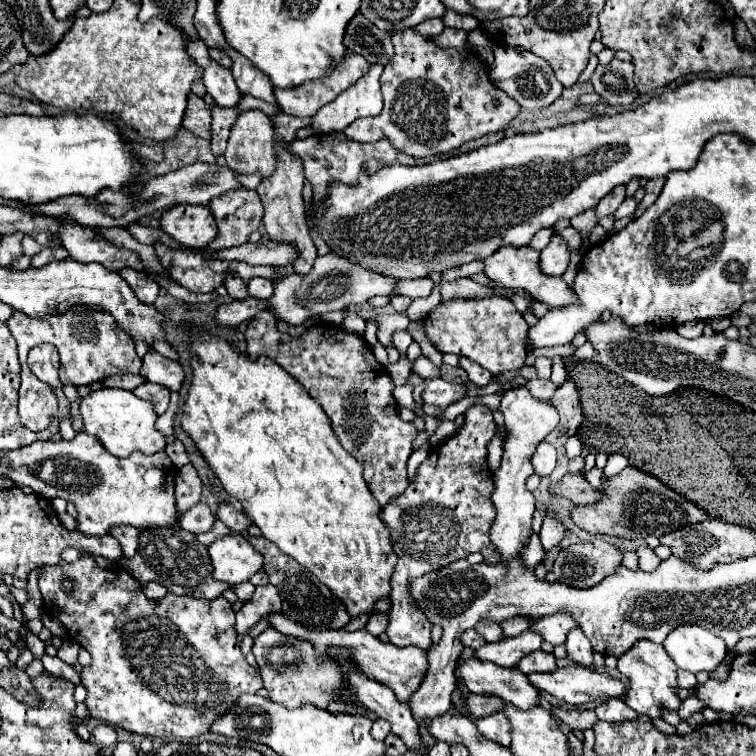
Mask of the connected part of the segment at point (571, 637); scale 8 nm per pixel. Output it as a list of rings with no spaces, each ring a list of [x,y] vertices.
[[[574,628],[568,636],[566,636],[566,652],[568,658],[582,664],[582,666],[590,666],[592,664],[592,646],[586,638],[586,634],[580,628]]]

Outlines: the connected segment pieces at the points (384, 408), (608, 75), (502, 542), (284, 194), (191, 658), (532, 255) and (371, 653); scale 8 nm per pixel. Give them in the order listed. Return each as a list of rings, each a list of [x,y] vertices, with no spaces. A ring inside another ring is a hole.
[[[268,312],[256,314],[246,328],[248,356],[272,358],[290,376],[294,376],[304,390],[322,406],[332,420],[332,430],[340,444],[364,464],[364,478],[380,506],[390,504],[408,488],[406,462],[412,454],[412,442],[418,430],[412,422],[404,422],[396,414],[396,400],[392,396],[394,382],[388,370],[376,362],[370,346],[362,336],[342,330],[336,324],[316,322],[300,336],[290,336],[278,330],[276,320]]]
[[[614,58],[608,66],[598,66],[592,84],[596,94],[602,96],[602,102],[610,106],[630,106],[638,98],[632,62]]]
[[[524,386],[512,388],[504,394],[500,402],[500,412],[504,414],[504,424],[508,428],[508,440],[504,442],[502,464],[494,472],[496,492],[492,494],[492,502],[498,510],[498,516],[490,528],[490,538],[492,538],[492,544],[502,554],[502,562],[506,562],[508,558],[520,554],[522,546],[528,542],[532,533],[532,514],[536,506],[534,506],[532,492],[526,490],[526,480],[534,473],[533,466],[530,466],[530,454],[536,448],[536,444],[542,442],[546,434],[554,430],[554,426],[558,424],[558,412],[550,402],[534,400]]]
[[[278,144],[278,166],[274,170],[274,174],[268,178],[268,180],[262,180],[260,186],[256,188],[262,204],[264,204],[264,226],[266,226],[266,232],[272,240],[280,240],[280,242],[292,242],[298,246],[298,260],[292,264],[294,270],[298,274],[310,274],[312,272],[312,264],[316,260],[316,246],[308,234],[308,226],[306,226],[306,216],[304,216],[304,196],[302,196],[302,190],[304,190],[304,174],[302,174],[302,162],[294,156],[294,154],[288,154],[282,144]]]
[[[82,556],[80,560],[76,562],[58,562],[54,566],[44,566],[42,574],[40,574],[40,592],[44,596],[44,604],[46,604],[46,610],[50,614],[54,614],[66,628],[68,632],[72,634],[72,638],[82,646],[86,648],[90,654],[92,654],[92,664],[82,668],[80,672],[80,680],[82,680],[82,686],[86,688],[86,708],[90,712],[92,718],[96,718],[100,724],[110,724],[110,726],[120,726],[124,730],[130,730],[130,732],[136,732],[136,734],[142,734],[142,736],[158,736],[158,738],[166,738],[166,736],[176,736],[176,738],[196,738],[200,734],[206,734],[210,730],[210,726],[226,712],[230,712],[240,694],[248,692],[248,694],[256,694],[260,688],[262,688],[262,678],[258,674],[258,670],[254,670],[244,654],[240,652],[240,646],[238,646],[238,638],[236,638],[236,630],[234,630],[234,608],[228,600],[224,600],[222,596],[218,598],[212,598],[212,600],[198,600],[198,598],[192,598],[192,596],[176,596],[176,594],[168,594],[166,598],[162,600],[150,600],[146,598],[142,586],[136,582],[136,578],[132,578],[132,574],[128,574],[124,568],[114,568],[114,570],[102,570],[96,566],[96,562],[90,558],[90,556]],[[64,580],[72,580],[72,592],[66,592],[64,590]]]
[[[502,246],[492,256],[488,256],[484,260],[484,264],[486,264],[484,274],[490,280],[502,284],[504,288],[524,288],[524,290],[528,290],[534,300],[548,304],[550,308],[560,308],[560,306],[568,306],[568,304],[576,302],[572,288],[562,278],[548,278],[548,276],[540,274],[538,258],[540,258],[540,252],[532,250],[530,246]]]
[[[270,614],[266,616],[266,620],[270,620],[270,624],[280,630],[282,634],[288,634],[288,636],[294,636],[294,638],[304,638],[304,640],[310,640],[314,646],[316,646],[316,652],[324,658],[330,658],[326,648],[328,646],[348,646],[352,648],[352,660],[358,664],[358,668],[386,684],[390,690],[394,690],[398,702],[406,704],[410,700],[410,696],[420,688],[424,676],[426,676],[426,670],[428,670],[428,652],[416,648],[416,646],[394,646],[394,644],[384,644],[380,642],[376,636],[372,636],[368,630],[356,630],[356,632],[346,632],[346,630],[324,630],[324,632],[314,632],[314,630],[308,630],[304,626],[300,626],[298,622],[292,622],[288,620],[288,616],[282,616],[282,614]]]

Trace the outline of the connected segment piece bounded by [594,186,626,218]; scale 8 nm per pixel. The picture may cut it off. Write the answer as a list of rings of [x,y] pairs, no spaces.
[[[616,186],[616,190],[612,190],[612,194],[606,194],[602,198],[600,204],[596,204],[596,216],[598,218],[604,218],[604,216],[610,216],[618,210],[618,206],[622,204],[622,200],[626,198],[626,188],[624,186]]]

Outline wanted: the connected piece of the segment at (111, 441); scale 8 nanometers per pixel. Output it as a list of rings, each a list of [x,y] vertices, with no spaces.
[[[102,388],[96,392],[90,392],[80,402],[80,414],[84,418],[84,430],[106,446],[106,450],[114,456],[130,456],[132,452],[144,452],[154,454],[158,450],[164,450],[166,436],[156,428],[158,414],[154,410],[154,404],[148,400],[138,398],[130,390],[122,388]]]

